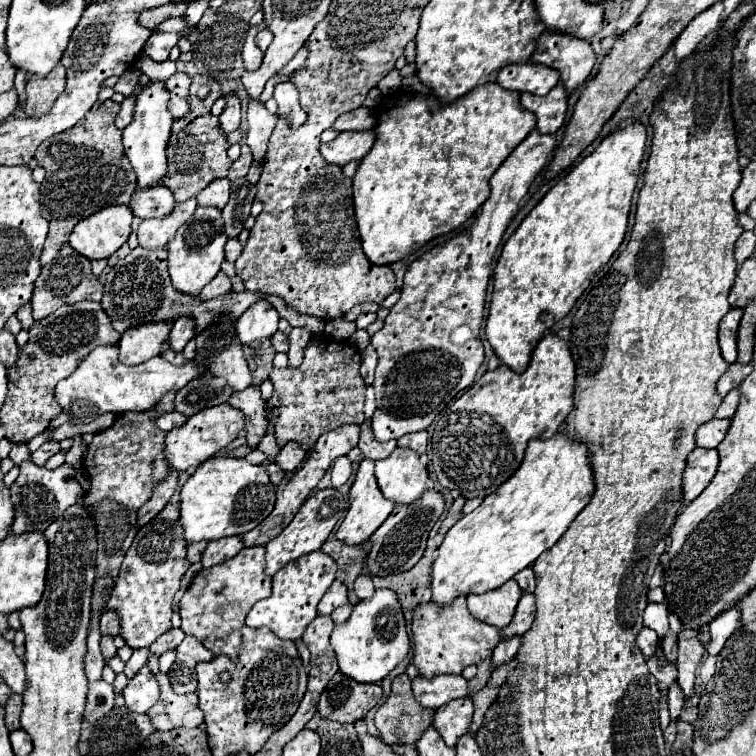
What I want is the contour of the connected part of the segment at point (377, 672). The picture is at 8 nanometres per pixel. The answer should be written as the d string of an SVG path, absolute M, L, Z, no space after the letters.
M389 588L375 590L371 598L353 606L349 620L331 634L339 670L357 682L381 682L409 652L409 636L397 594Z

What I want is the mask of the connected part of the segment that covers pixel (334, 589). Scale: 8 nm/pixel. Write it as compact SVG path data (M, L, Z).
M335 580L331 586L329 586L329 590L325 592L325 596L321 598L321 602L319 602L319 608L317 608L317 614L321 616L329 616L335 608L339 608L339 606L343 606L343 604L347 604L347 588L345 588L345 584L341 584L339 580Z

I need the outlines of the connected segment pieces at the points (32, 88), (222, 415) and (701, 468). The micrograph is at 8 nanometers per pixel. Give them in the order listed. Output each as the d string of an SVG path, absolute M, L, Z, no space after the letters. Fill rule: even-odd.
M57 64L53 72L47 74L47 78L31 76L27 80L27 104L25 114L31 118L43 116L49 112L49 108L55 104L57 96L61 96L65 88L65 68L63 64Z
M229 404L213 406L213 408L207 408L205 412L197 412L183 426L177 426L171 432L167 432L165 458L169 466L175 468L177 472L189 470L191 466L199 466L201 462L205 462L205 458L211 458L213 454L221 452L231 440L235 440L237 434L243 430L243 426L245 426L243 414Z
M695 448L687 456L687 468L683 472L683 496L685 504L695 500L707 484L713 480L715 472L719 466L719 456L717 450L707 450L707 448Z

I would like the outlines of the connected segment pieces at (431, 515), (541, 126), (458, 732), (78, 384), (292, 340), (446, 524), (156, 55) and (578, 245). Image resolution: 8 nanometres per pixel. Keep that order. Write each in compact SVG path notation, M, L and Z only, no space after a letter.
M427 490L413 504L395 506L389 518L381 524L381 528L377 528L377 532L373 532L373 536L369 538L371 542L371 550L367 556L369 572L373 576L387 576L387 574L401 574L413 568L419 562L419 558L423 556L429 530L439 520L443 508L445 508L445 500L435 490Z
M557 84L547 96L521 94L521 104L537 116L537 130L541 134L553 134L565 122L567 92L563 84Z
M469 698L465 700L453 700L441 708L437 708L433 728L441 734L447 746L455 746L457 740L469 730L473 718L473 702Z
M99 346L95 348L77 370L63 378L55 388L55 400L61 404L63 412L69 414L73 424L89 424L105 412L147 412L153 410L165 392L181 390L189 380L199 374L195 364L173 366L161 356L155 356L139 366L125 366L117 358L117 346Z
M293 328L293 332L289 334L289 364L295 368L301 364L303 360L303 348L307 346L305 342L309 342L311 338L311 332L305 330L305 328Z
M459 496L453 504L451 504L451 508L449 508L449 512L447 512L447 518L443 520L443 524L441 524L441 528L439 528L439 532L441 534L445 534L463 514L461 514L461 508L463 508L463 504L465 504L465 498L463 496Z
M153 32L149 40L145 42L145 54L153 60L167 60L169 50L179 42L177 34L165 34L165 32Z
M633 122L631 126L619 126L615 132L605 136L597 150L585 156L577 166L573 166L557 184L535 204L535 208L523 218L513 236L505 242L499 262L495 266L495 282L491 296L491 310L485 324L487 340L491 342L495 354L511 370L523 372L529 364L529 356L537 342L547 334L547 330L569 314L577 298L591 284L595 274L609 262L609 258L621 246L627 232L627 216L631 208L631 198L639 178L639 164L645 150L645 126Z

